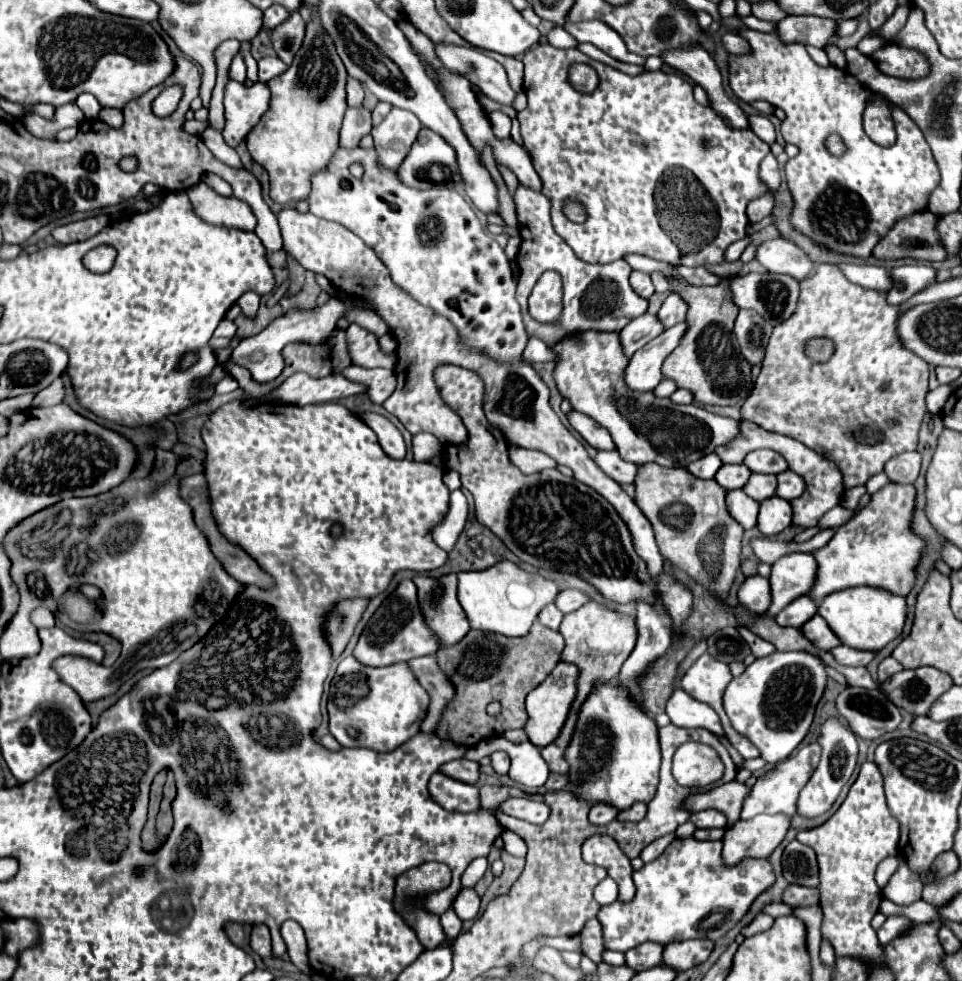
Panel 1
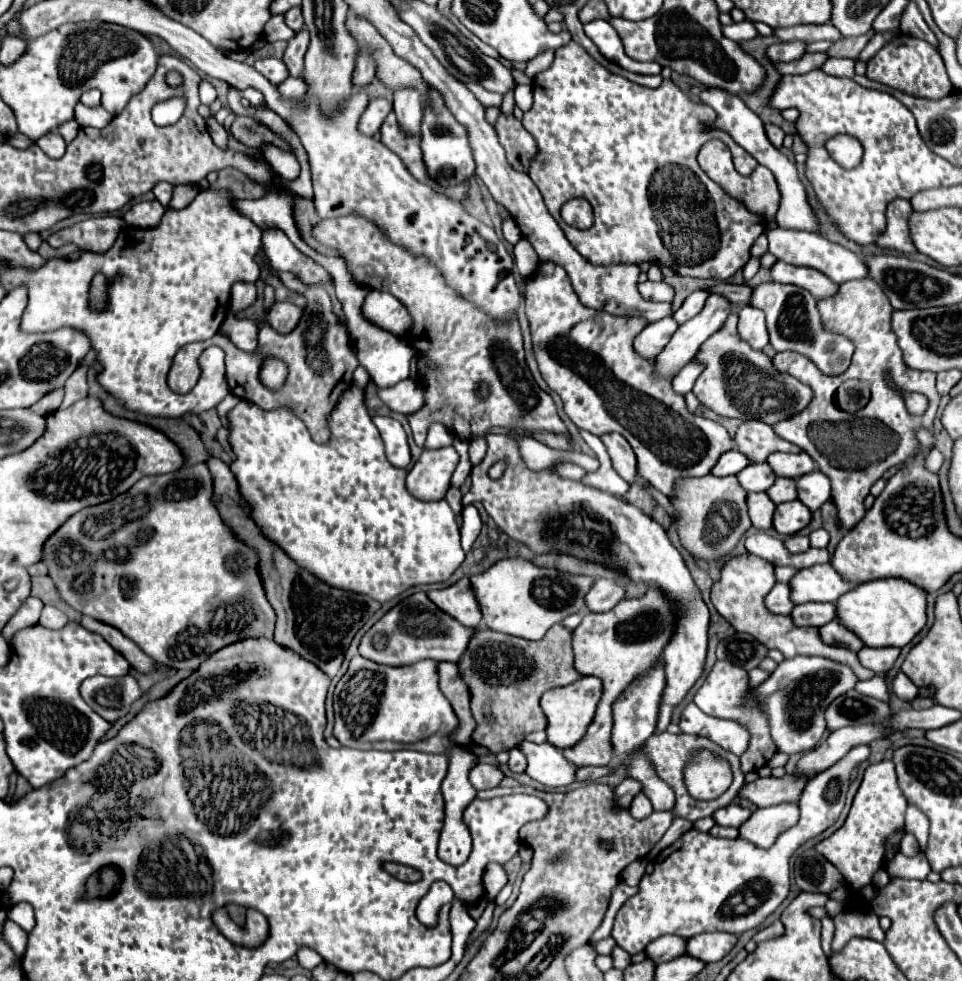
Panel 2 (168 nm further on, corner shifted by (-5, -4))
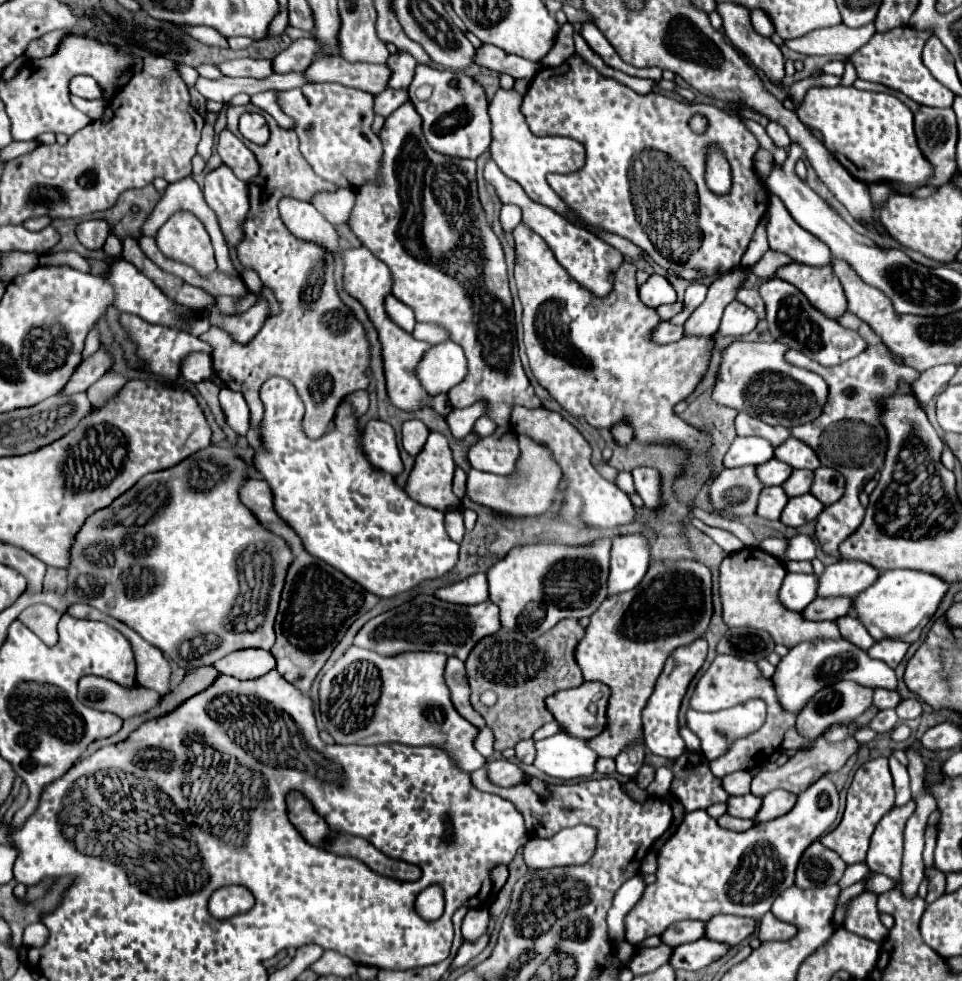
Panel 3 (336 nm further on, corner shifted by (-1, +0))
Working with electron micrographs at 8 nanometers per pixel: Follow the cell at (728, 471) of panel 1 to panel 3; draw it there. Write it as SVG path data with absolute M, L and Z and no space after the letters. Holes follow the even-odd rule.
M768 460L766 464L758 464L756 466L756 476L758 480L762 480L764 486L776 486L782 484L788 476L790 476L792 468L780 460Z

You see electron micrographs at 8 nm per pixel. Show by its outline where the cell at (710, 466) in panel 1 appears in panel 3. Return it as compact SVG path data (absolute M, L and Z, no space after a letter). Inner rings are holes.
M758 436L736 438L724 456L724 466L726 468L748 466L748 464L756 466L762 462L768 462L772 456L774 456L774 448L768 444L768 440Z

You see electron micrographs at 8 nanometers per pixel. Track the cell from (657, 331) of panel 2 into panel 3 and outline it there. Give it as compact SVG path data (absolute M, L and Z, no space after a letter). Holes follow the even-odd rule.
M660 322L654 332L652 332L652 340L658 342L658 344L670 344L670 342L676 342L684 336L684 330L682 326L674 326L672 322Z

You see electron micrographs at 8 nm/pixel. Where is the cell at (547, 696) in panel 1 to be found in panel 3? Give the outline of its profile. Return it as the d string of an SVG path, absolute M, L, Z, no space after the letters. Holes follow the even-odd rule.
M582 682L576 688L568 688L568 690L562 690L558 694L548 696L546 706L566 734L578 736L582 740L590 740L590 738L598 736L606 726L608 698L610 698L610 688L606 684L602 684L602 682Z

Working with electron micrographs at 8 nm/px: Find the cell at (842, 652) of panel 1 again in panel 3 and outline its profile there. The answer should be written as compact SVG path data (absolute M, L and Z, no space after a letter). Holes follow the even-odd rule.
M880 640L880 642L876 642L868 650L868 656L886 662L890 668L896 668L900 664L900 660L904 658L906 650L908 650L906 642L900 642L900 640Z

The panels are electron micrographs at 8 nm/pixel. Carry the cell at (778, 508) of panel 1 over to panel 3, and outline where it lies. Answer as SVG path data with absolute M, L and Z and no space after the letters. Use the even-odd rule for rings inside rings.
M802 494L802 496L796 496L796 498L790 498L786 508L782 510L782 516L780 516L780 522L786 524L786 526L792 526L792 528L798 528L810 520L814 520L820 510L824 506L810 494Z

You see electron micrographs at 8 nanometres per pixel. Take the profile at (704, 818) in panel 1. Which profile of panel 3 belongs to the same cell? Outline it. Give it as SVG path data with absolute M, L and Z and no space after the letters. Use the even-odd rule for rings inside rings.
M754 794L734 796L734 798L728 798L728 812L726 814L736 816L736 818L754 818L756 812L760 810L760 804L762 804L762 798L758 798Z

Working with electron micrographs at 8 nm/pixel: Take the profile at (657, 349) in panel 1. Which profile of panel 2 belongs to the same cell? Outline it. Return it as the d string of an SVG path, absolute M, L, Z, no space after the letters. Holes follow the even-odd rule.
M710 294L706 308L694 320L682 324L668 346L656 356L658 376L676 376L678 370L694 358L700 346L724 326L732 310L732 304L724 296Z

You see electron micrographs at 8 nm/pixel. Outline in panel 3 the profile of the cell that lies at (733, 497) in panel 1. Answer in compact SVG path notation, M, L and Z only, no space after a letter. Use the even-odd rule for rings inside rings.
M780 486L764 488L758 496L756 514L760 518L766 518L766 520L778 520L782 508L786 506L786 502L788 502L788 496L784 494L784 490Z

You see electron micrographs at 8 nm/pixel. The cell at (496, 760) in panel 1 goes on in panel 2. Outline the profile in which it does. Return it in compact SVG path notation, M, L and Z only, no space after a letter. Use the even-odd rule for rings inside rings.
M512 748L512 750L510 750L508 766L510 766L512 772L524 772L524 770L526 770L528 762L526 762L526 756L522 754L522 750L518 750L518 748Z

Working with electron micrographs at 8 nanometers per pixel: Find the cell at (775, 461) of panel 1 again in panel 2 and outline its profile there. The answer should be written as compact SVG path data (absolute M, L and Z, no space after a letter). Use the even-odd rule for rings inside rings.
M776 452L768 456L768 464L774 468L774 472L780 470L778 476L786 476L786 478L800 478L816 470L816 462L806 452L798 452L798 454Z

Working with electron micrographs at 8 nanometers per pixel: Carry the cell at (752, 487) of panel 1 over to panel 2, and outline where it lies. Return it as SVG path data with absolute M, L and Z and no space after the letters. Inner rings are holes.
M778 478L772 488L766 490L766 494L772 498L774 504L782 504L782 502L790 502L798 498L798 488L796 488L796 480L794 478Z

